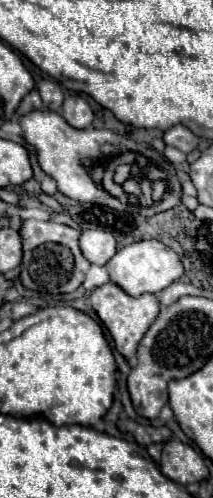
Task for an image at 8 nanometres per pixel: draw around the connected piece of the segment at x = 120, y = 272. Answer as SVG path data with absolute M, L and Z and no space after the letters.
M140 240L130 246L120 248L116 252L116 256L112 256L112 260L108 260L106 270L110 274L110 282L120 286L128 296L140 296L144 292L156 294L184 274L178 254L158 240Z

